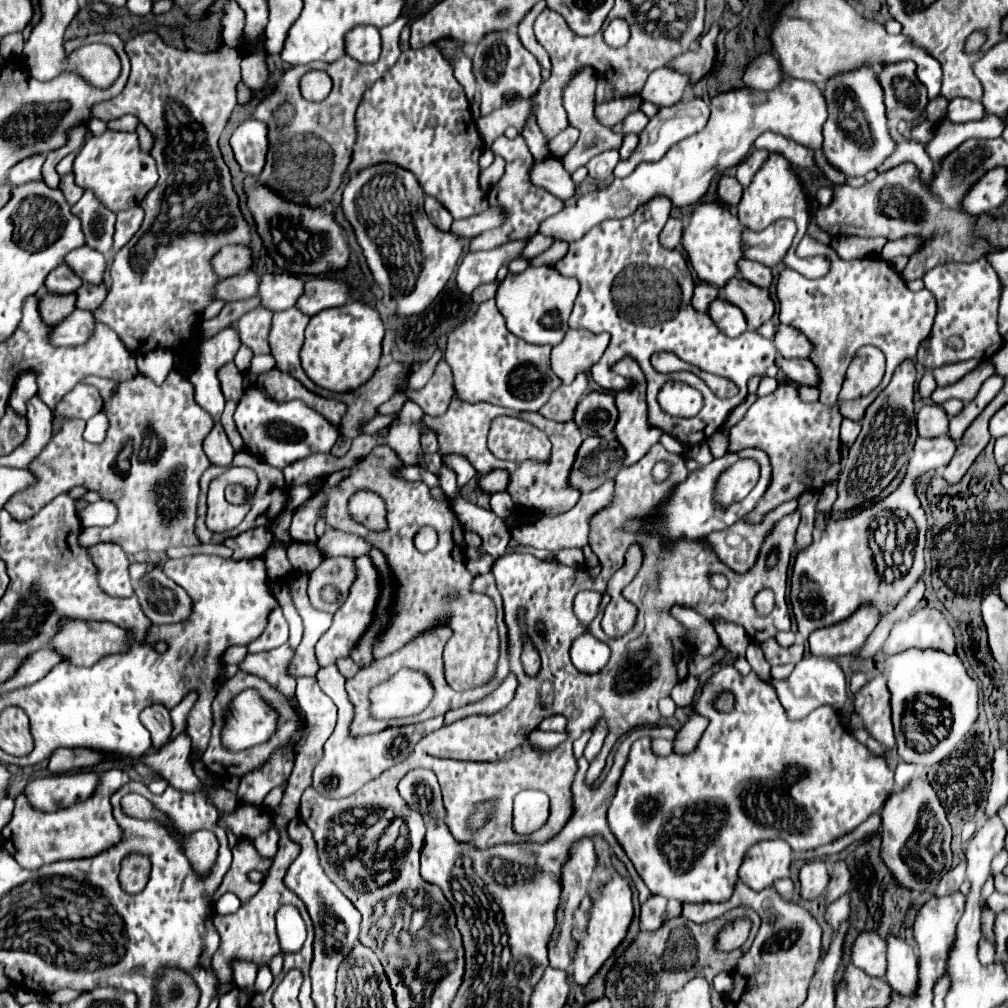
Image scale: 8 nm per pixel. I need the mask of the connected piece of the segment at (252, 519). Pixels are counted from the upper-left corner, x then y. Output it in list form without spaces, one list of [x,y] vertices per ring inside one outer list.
[[[245,454],[245,462],[243,462],[241,466],[249,466],[249,468],[253,468],[255,474],[257,474],[257,478],[259,478],[259,484],[257,484],[257,488],[255,488],[251,500],[249,500],[249,512],[247,512],[245,520],[243,520],[243,522],[231,532],[231,536],[237,534],[237,532],[245,532],[245,530],[257,528],[257,526],[269,526],[269,524],[273,522],[273,518],[281,514],[281,510],[285,508],[285,504],[287,504],[287,500],[289,500],[287,484],[283,482],[283,474],[281,474],[281,470],[277,470],[277,468],[273,468],[273,466],[269,466],[269,464],[261,462],[261,460],[257,460],[257,458],[251,456],[251,454]]]

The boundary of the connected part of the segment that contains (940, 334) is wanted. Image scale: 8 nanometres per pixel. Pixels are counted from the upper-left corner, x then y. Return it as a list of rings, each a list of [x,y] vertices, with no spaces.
[[[985,258],[969,264],[941,264],[923,276],[925,288],[937,300],[937,316],[931,334],[921,342],[917,362],[925,368],[965,362],[971,358],[989,360],[995,348],[1003,346],[1003,336],[997,332],[997,306],[1001,282]]]

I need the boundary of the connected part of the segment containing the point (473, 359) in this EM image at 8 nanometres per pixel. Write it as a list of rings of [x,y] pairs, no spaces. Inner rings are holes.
[[[495,300],[481,304],[447,340],[447,362],[453,370],[457,398],[469,404],[489,402],[515,412],[537,412],[549,400],[551,392],[561,386],[561,380],[551,370],[549,354],[551,346],[527,344],[511,334]]]

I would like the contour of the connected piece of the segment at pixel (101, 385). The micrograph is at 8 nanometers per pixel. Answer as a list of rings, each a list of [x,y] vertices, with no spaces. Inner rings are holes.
[[[89,376],[89,378],[85,378],[83,382],[85,382],[85,384],[91,384],[91,386],[95,386],[95,388],[101,392],[101,397],[104,404],[110,400],[113,390],[116,390],[117,387],[115,382],[111,382],[111,380],[105,380],[105,378],[97,378],[97,376]]]

